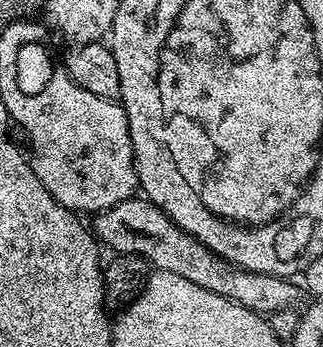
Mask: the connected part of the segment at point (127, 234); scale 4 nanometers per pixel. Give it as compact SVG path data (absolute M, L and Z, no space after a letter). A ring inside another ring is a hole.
M141 196L129 197L127 201L116 203L111 209L101 210L93 221L92 229L97 240L103 246L111 245L115 254L140 255L155 270L184 275L184 279L192 279L196 287L204 287L216 295L224 295L254 313L269 315L280 309L289 309L297 306L297 301L304 297L303 290L299 286L298 290L291 278L253 273L217 257L211 249L185 233L160 206L153 205Z

